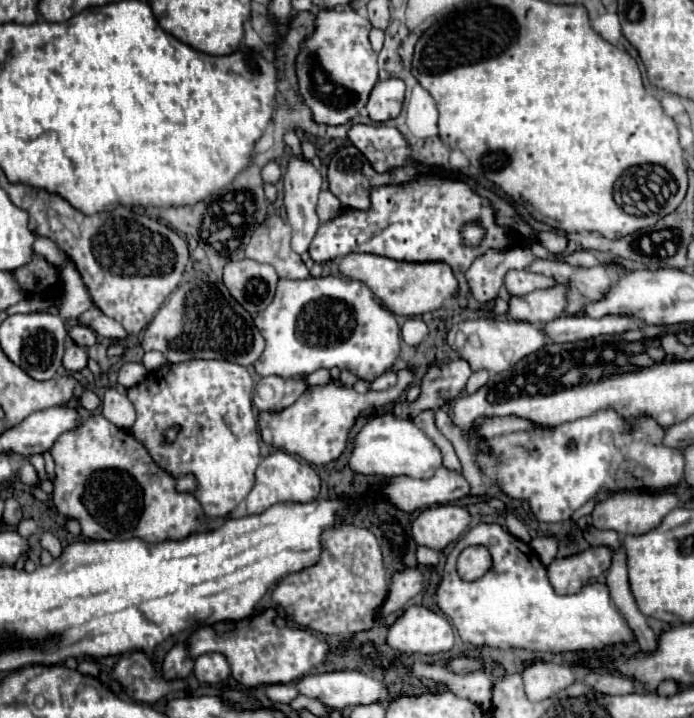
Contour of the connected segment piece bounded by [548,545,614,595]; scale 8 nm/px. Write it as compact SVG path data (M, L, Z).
M600 545L588 547L572 557L556 559L548 567L550 583L562 595L574 593L578 591L578 587L582 587L582 583L588 583L590 579L600 577L604 571L608 571L608 567L612 565L612 557L614 549Z

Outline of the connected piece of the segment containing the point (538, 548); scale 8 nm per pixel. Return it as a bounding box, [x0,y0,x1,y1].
[530,535,560,565]

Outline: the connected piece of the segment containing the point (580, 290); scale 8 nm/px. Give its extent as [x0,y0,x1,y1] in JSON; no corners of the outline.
[528,259,612,315]

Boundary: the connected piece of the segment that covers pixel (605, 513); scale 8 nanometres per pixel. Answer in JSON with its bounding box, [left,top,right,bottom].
[592,491,678,535]

